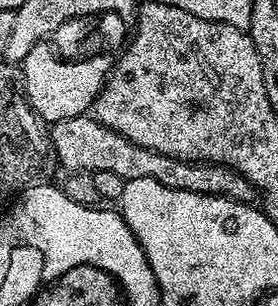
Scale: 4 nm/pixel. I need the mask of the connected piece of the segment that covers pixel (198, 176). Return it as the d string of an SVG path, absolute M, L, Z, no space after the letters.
M91 116L66 118L50 127L51 148L55 151L55 161L67 172L96 174L97 172L117 172L125 180L132 178L152 178L161 185L174 190L188 190L194 194L213 194L220 198L230 198L233 202L251 204L256 201L257 192L251 183L228 166L217 166L213 162L182 162L180 158L170 158L153 152L149 148L135 146L117 132L105 128Z

